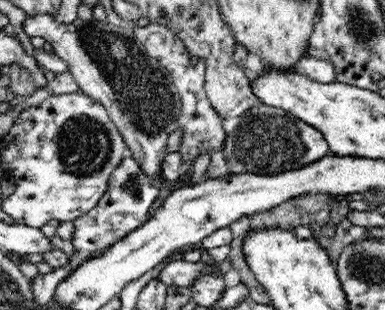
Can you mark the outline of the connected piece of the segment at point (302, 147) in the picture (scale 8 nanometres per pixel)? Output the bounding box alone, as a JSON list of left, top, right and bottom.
[225,104,330,175]

